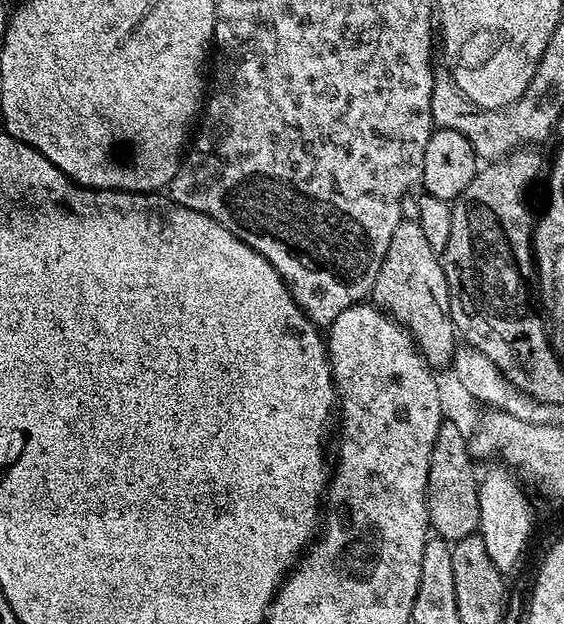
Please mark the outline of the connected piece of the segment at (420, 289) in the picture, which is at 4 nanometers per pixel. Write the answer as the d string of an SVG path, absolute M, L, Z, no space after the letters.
M402 221L388 240L388 252L374 281L373 305L389 314L410 333L431 368L449 367L454 360L456 331L450 318L450 289L439 251L428 244L418 221Z

